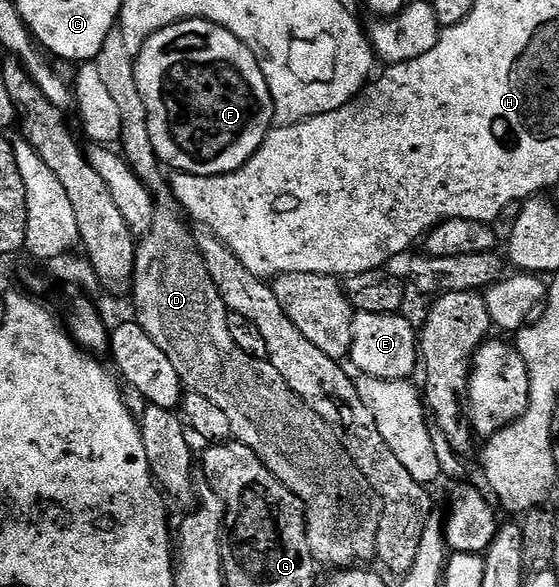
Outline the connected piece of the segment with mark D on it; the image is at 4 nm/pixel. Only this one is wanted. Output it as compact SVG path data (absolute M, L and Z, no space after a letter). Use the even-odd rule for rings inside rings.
M120 29L108 33L96 62L101 80L120 112L120 154L154 197L152 229L141 236L134 262L132 300L138 314L136 321L164 349L164 357L180 373L183 388L208 397L208 401L224 409L231 436L248 445L302 502L315 564L334 567L330 569L358 569L373 564L379 512L372 485L348 457L344 445L336 441L336 433L328 429L312 405L292 393L288 381L276 373L270 360L252 357L232 341L226 306L208 273L195 232L190 232L191 224L179 210L168 179L162 176L164 167L154 151L152 133L148 133L148 113L136 81L136 57L128 53Z

